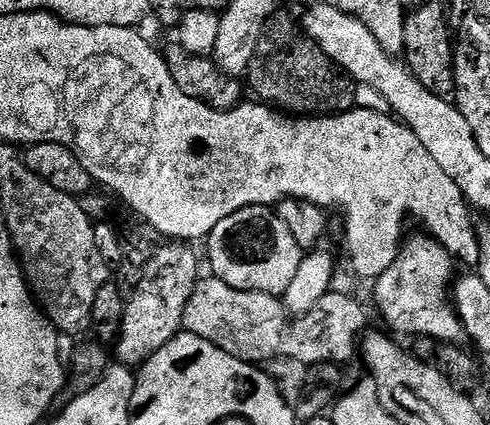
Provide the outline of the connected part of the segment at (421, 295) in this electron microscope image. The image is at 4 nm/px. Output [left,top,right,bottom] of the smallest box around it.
[373,236,466,345]

